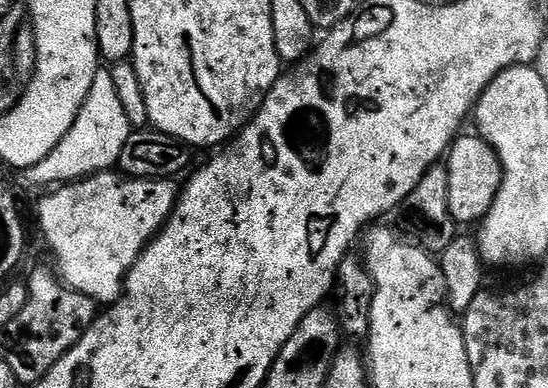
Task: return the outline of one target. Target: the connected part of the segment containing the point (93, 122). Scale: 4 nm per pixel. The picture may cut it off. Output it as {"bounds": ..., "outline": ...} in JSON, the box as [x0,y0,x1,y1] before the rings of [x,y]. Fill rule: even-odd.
{"bounds":[24,68,132,187],"outline":[[[99,68],[96,79],[92,79],[92,91],[88,91],[88,99],[84,99],[84,107],[80,107],[80,115],[76,115],[76,123],[68,127],[68,135],[40,159],[31,169],[25,170],[24,177],[27,177],[34,185],[50,185],[46,187],[58,187],[63,183],[71,181],[81,181],[84,177],[93,177],[95,173],[110,171],[119,164],[121,151],[128,143],[132,127],[128,123],[128,115],[124,115],[124,107],[120,104],[119,97],[116,96],[116,83],[112,83],[110,69]]]}

